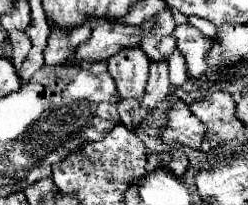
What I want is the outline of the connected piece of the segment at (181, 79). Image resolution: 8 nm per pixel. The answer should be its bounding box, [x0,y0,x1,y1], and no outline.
[169,50,187,90]

